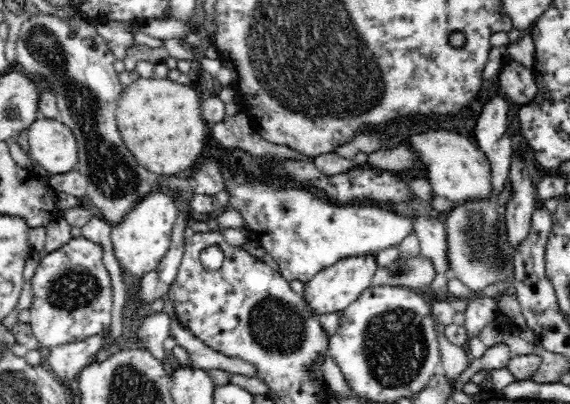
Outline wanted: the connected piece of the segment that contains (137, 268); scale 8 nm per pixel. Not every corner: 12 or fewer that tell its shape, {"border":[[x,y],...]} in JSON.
{"border":[[174,200],[139,201],[111,242],[122,272],[138,280],[169,250]]}

